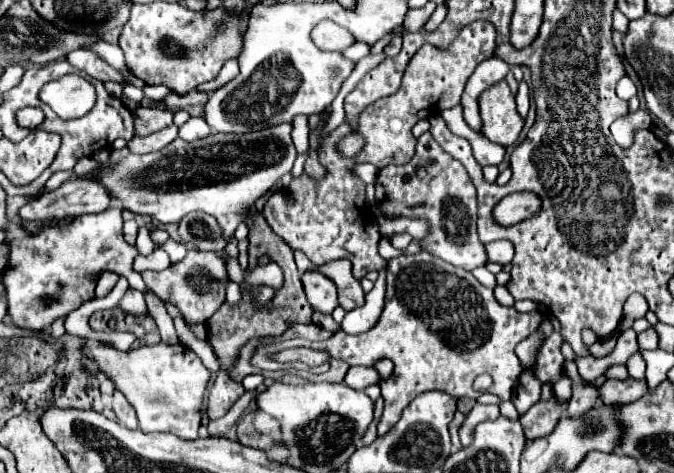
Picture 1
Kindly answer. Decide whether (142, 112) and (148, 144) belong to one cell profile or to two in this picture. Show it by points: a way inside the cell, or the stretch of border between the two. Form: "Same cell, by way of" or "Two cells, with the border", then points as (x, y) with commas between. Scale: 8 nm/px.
Two cells, with the border (134, 136), (146, 137), (147, 135), (151, 135), (151, 133), (156, 133), (157, 131), (160, 131), (161, 129), (169, 127), (169, 125), (173, 124)

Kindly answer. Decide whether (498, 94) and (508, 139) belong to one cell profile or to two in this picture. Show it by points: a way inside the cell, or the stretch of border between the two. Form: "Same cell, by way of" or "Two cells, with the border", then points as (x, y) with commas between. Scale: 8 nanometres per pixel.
Same cell, by way of (503, 138)

